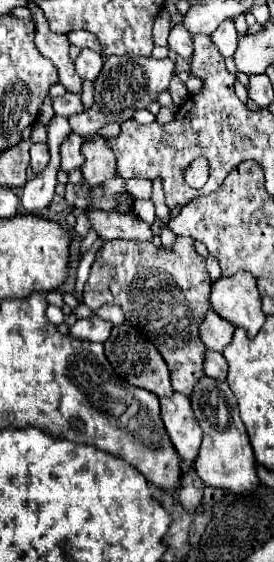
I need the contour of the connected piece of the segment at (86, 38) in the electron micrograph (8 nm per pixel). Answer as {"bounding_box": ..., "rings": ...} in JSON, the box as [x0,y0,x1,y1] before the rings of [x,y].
{"bounding_box":[68,30,102,50],"rings":[[[86,30],[70,32],[70,34],[68,34],[68,40],[70,40],[70,44],[74,44],[74,46],[78,46],[78,48],[96,48],[96,46],[98,46],[98,50],[102,50],[100,44],[98,44],[98,40],[96,40],[96,36],[92,36],[92,34],[86,32]]]}

